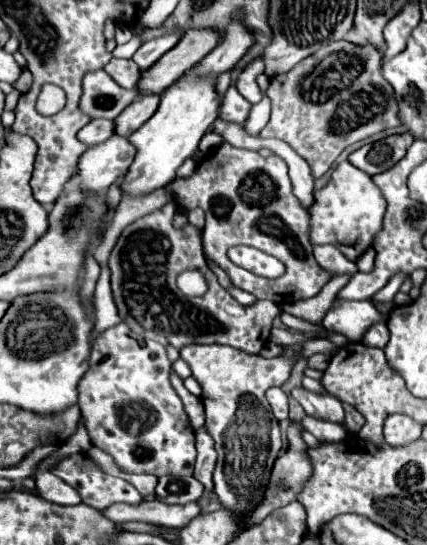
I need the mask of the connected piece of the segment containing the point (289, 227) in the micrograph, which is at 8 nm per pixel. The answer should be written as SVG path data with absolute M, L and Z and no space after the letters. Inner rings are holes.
M223 142L219 148L205 154L191 178L173 180L167 190L181 200L183 208L203 208L207 214L207 224L203 228L205 258L225 270L235 288L251 292L259 300L287 304L317 296L331 280L331 274L313 258L309 242L309 214L293 194L283 158L263 158L253 150L241 150ZM239 244L253 246L275 256L285 264L285 274L275 280L267 280L235 266L227 258L227 250Z

